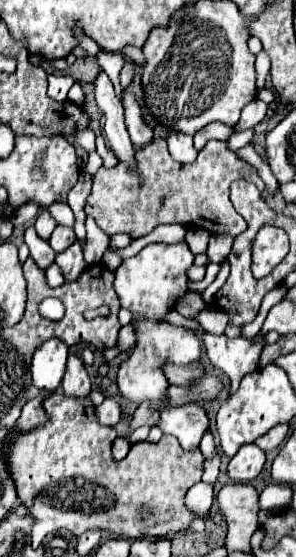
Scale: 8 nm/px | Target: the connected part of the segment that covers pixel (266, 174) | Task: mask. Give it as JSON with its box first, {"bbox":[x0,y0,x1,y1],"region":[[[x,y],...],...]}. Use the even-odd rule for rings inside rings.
{"bbox":[236,143,278,190],"region":[[[252,143],[240,148],[236,153],[239,158],[252,164],[252,166],[258,170],[260,178],[266,182],[266,186],[268,186],[270,190],[278,190],[278,182],[276,182],[276,178],[274,178],[272,170],[270,170],[268,162],[265,162],[264,159],[256,153]]]}

